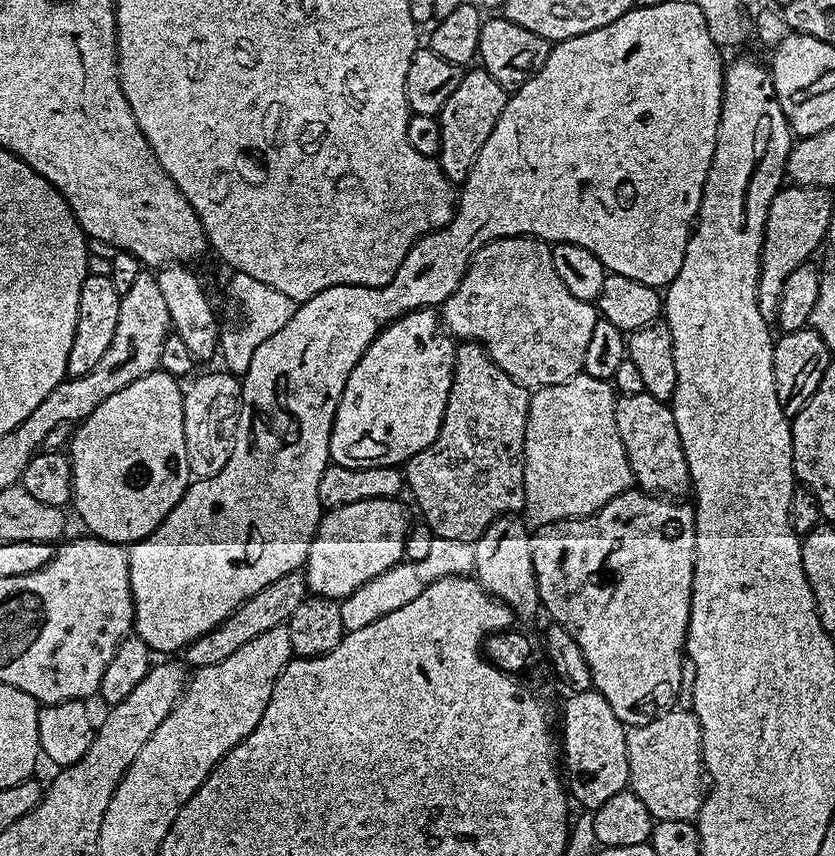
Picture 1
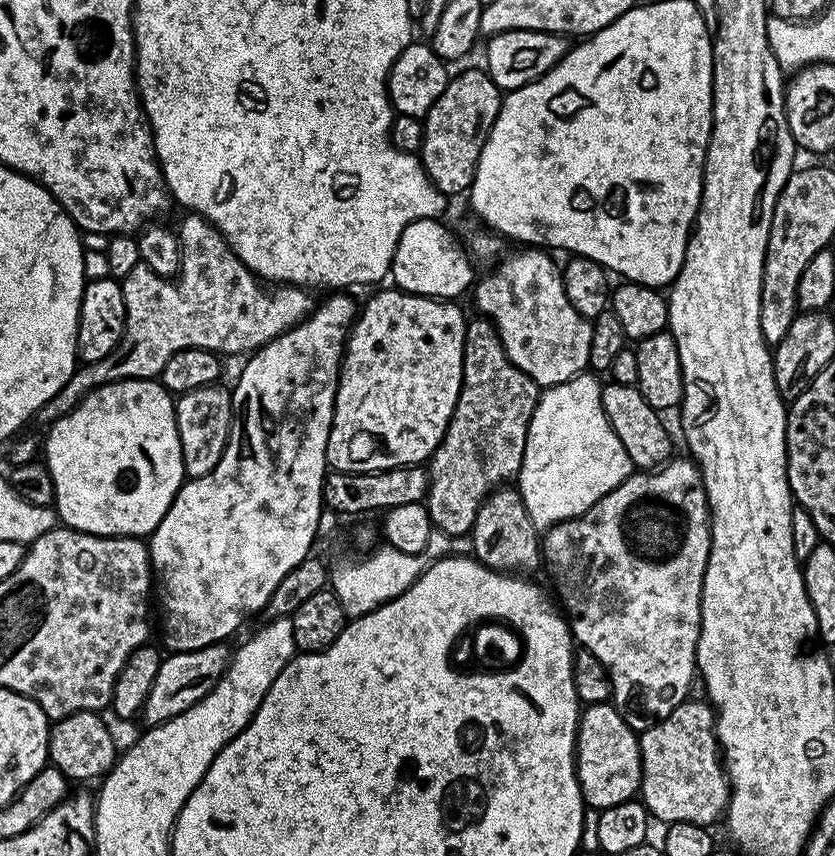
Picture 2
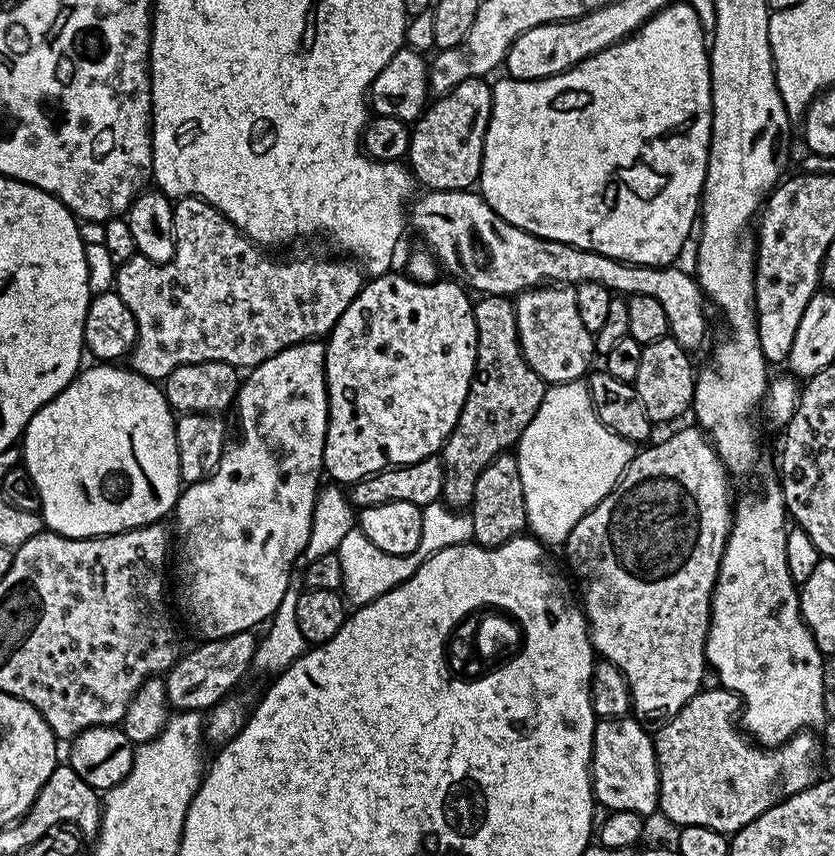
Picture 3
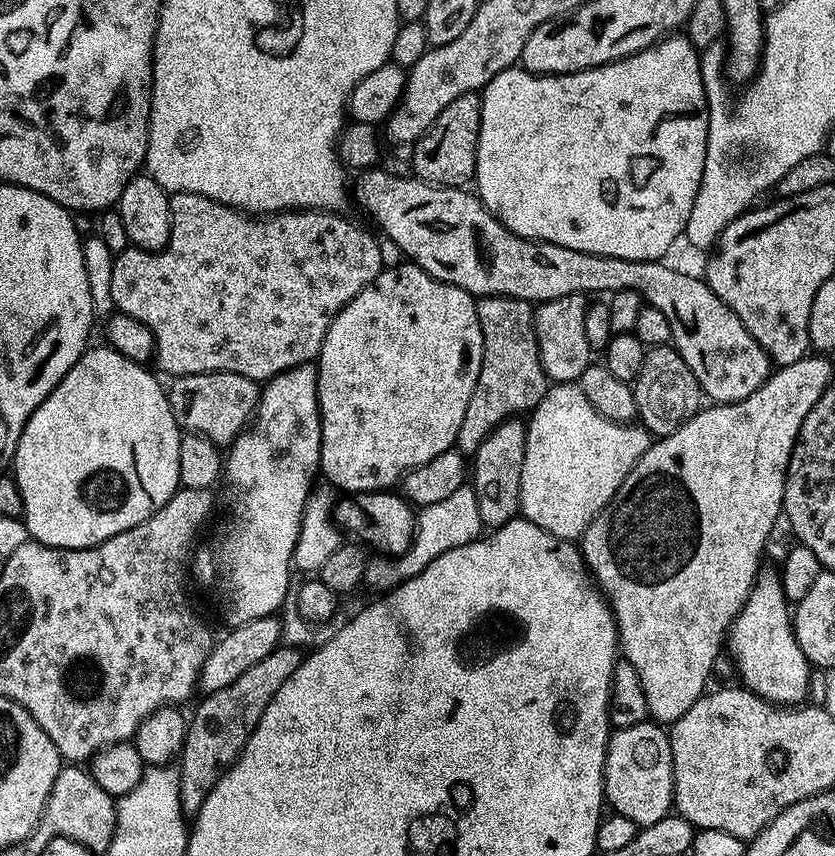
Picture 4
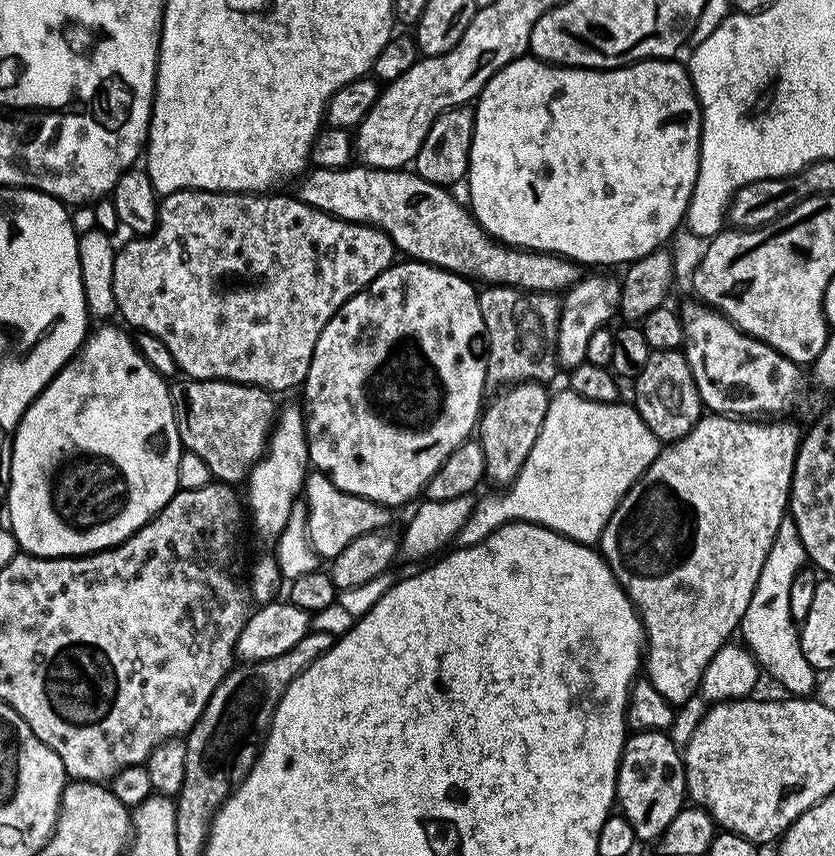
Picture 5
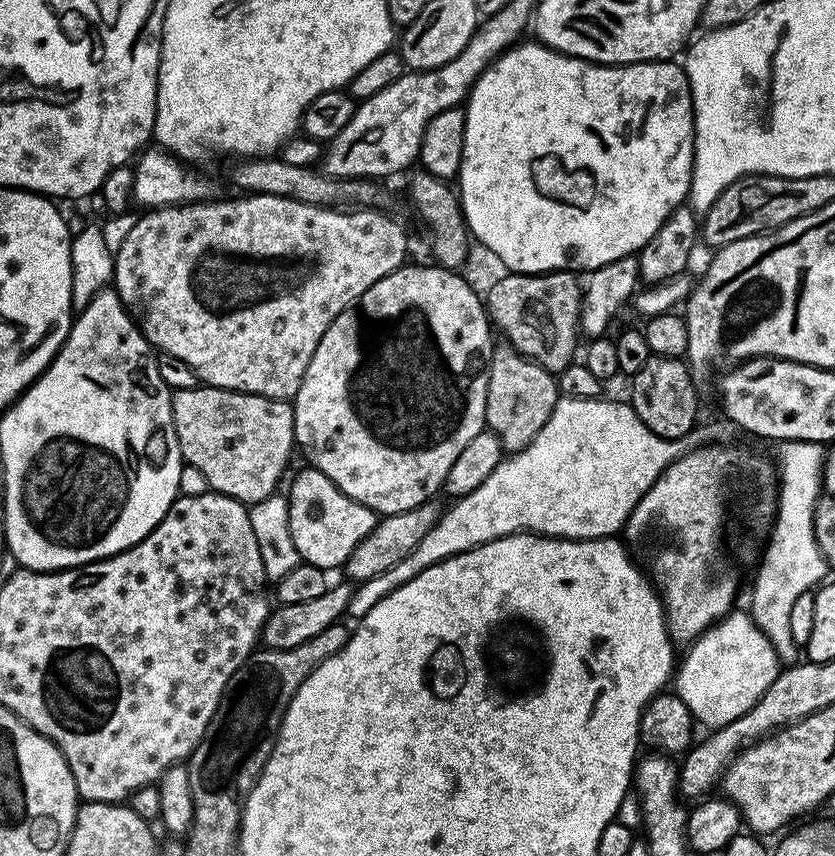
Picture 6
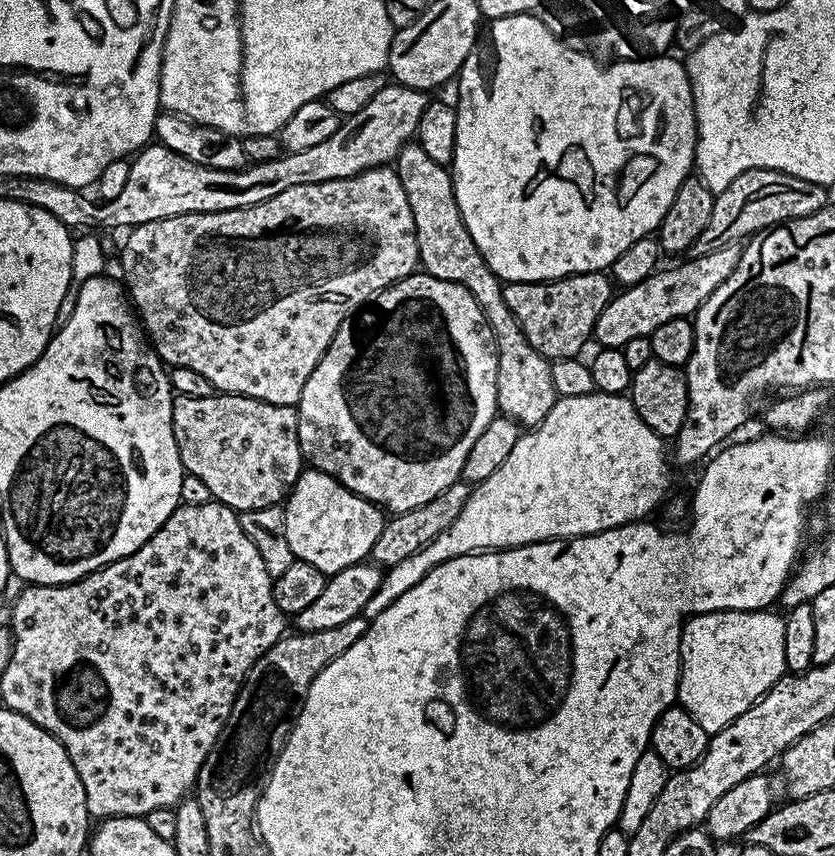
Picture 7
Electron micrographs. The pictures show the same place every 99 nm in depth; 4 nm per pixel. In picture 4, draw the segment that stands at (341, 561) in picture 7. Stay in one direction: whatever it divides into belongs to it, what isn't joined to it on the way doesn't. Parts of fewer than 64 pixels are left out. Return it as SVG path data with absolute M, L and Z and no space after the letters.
M392 490L353 492L344 494L336 501L334 519L345 533L353 532L357 541L377 548L377 553L400 556L412 544L416 536L417 513L403 495Z

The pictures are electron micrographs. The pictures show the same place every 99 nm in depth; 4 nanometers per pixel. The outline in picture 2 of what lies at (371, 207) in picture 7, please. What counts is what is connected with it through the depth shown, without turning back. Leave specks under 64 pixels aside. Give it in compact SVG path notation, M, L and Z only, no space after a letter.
M188 214L185 217L180 228L178 227L182 257L181 273L178 277L180 285L176 285L176 282L169 277L154 274L154 270L147 268L144 263L130 270L128 277L122 281L126 302L126 326L122 342L110 354L106 354L106 358L77 367L66 382L66 386L40 407L39 419L51 422L57 420L59 416L70 414L70 410L78 406L78 402L86 393L104 384L117 384L119 380L155 380L166 366L166 362L170 362L170 358L174 358L174 354L182 350L201 348L207 352L223 354L225 357L226 355L243 357L245 354L251 354L257 348L266 347L271 340L290 331L295 324L300 324L311 316L314 307L311 291L295 286L276 286L271 289L273 292L260 288L261 281L256 273L251 272L240 261L238 254L234 254L228 241L213 224L208 223L199 214Z

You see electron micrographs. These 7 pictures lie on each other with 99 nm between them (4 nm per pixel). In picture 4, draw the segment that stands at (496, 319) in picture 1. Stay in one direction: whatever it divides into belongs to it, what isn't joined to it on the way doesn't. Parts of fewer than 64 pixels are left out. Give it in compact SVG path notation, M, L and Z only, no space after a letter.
M579 292L547 300L535 309L540 361L549 381L579 381L582 370L586 370L586 366L593 359L592 348L586 342L586 310L589 303L589 297Z

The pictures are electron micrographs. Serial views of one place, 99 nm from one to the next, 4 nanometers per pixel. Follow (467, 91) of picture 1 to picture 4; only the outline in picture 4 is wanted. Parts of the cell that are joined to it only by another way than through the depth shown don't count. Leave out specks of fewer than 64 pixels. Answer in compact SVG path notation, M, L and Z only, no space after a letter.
M474 92L462 94L462 98L454 98L429 128L411 145L412 168L417 177L427 184L435 184L442 188L459 188L467 185L476 175L476 155L478 154L478 138L482 122L481 97Z

